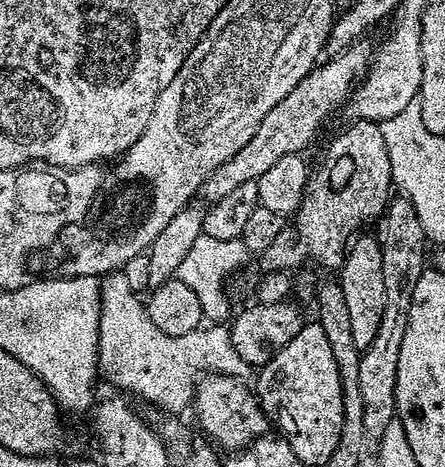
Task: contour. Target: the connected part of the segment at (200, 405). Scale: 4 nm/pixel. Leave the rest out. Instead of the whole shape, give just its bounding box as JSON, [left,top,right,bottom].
[192,373,271,449]

